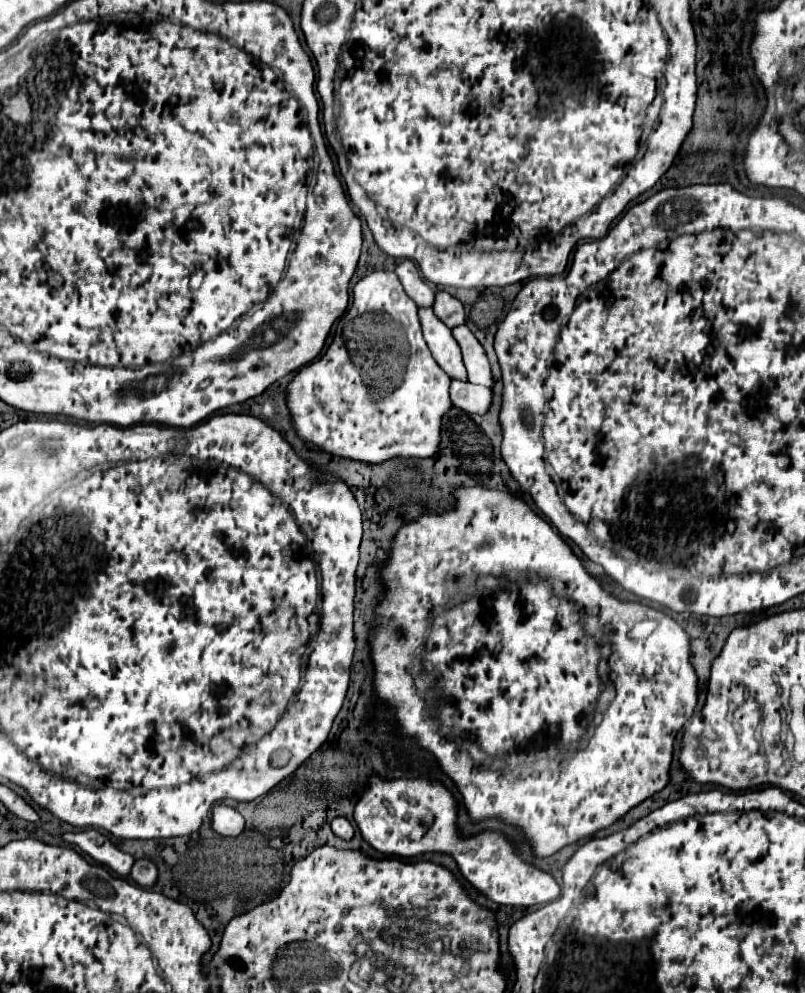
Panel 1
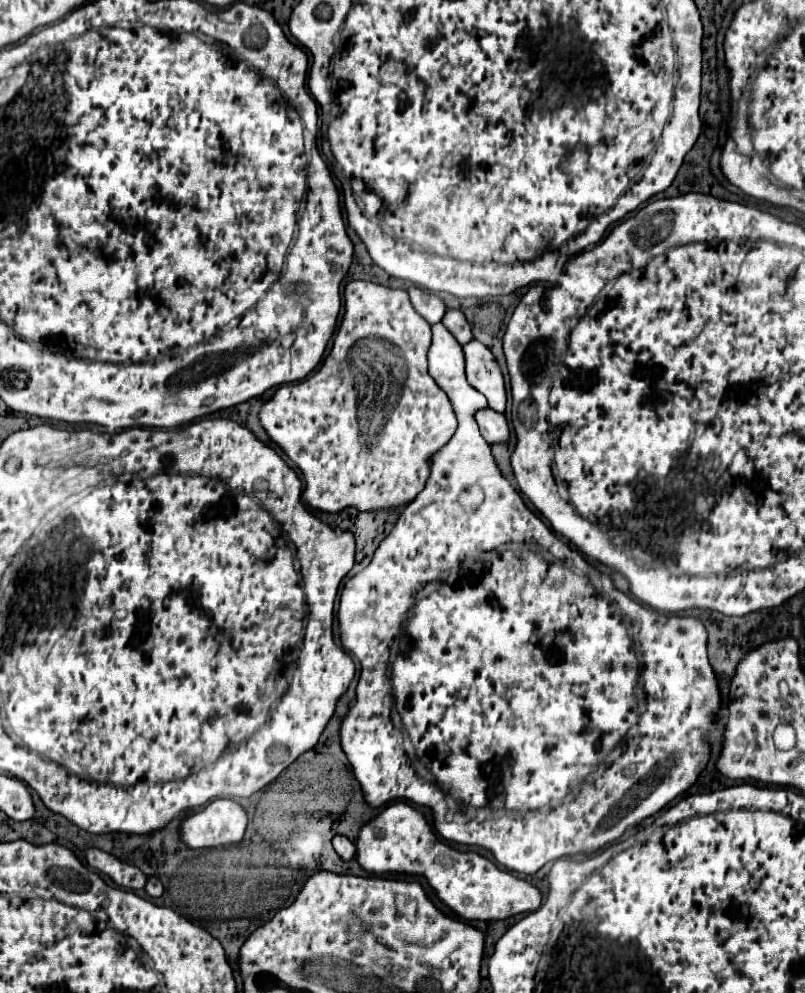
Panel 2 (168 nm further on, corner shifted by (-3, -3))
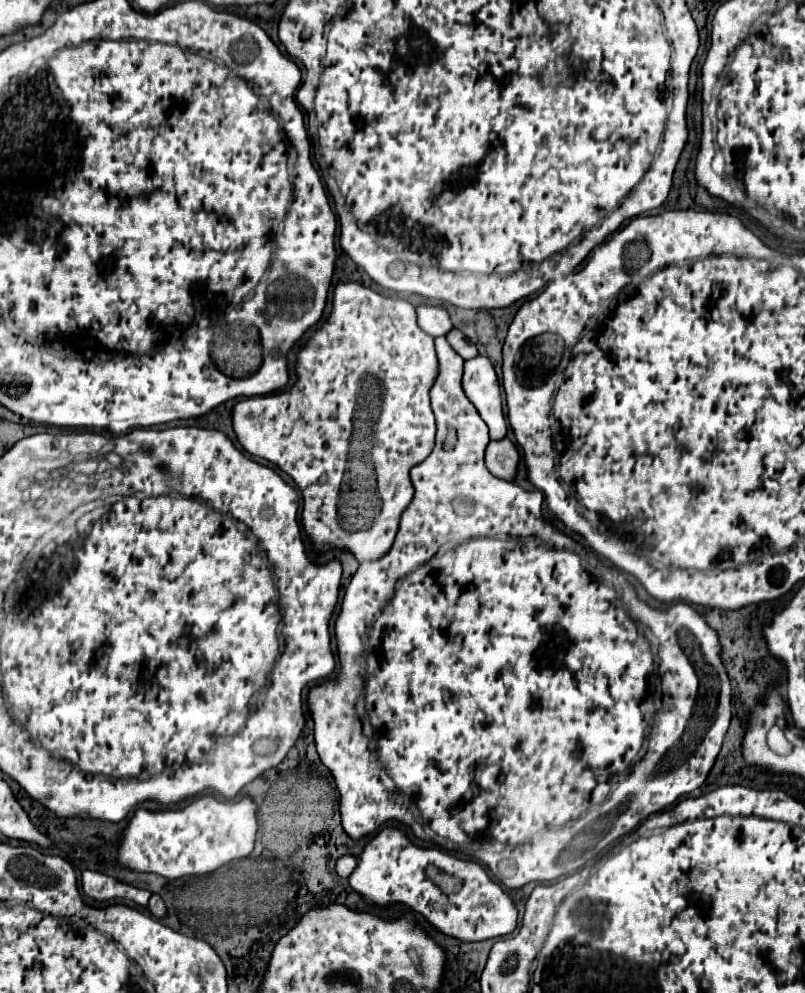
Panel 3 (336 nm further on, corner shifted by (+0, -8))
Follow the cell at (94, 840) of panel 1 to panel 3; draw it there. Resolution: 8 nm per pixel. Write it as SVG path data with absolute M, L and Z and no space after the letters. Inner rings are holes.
M85 870L83 872L83 890L87 896L95 900L113 900L113 898L125 898L139 906L147 906L151 892L143 888L135 888L131 884L121 882L119 878L101 874L97 870Z

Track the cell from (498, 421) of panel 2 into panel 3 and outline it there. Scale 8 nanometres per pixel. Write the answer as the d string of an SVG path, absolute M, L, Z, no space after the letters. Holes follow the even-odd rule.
M509 438L491 440L485 448L485 466L503 480L511 480L515 476L519 462L519 452Z

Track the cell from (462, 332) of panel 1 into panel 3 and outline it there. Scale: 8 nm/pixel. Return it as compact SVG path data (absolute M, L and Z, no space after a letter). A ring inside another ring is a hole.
M475 356L471 360L465 360L463 390L479 410L485 424L489 426L489 436L503 438L507 434L503 398L501 398L501 388L499 388L495 368L489 362L489 358Z

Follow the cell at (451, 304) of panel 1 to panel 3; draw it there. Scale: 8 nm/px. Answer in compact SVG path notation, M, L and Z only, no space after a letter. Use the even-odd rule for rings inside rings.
M453 328L449 334L447 334L447 342L451 344L451 348L461 356L461 358L471 358L471 356L477 356L477 346L467 340L457 328Z

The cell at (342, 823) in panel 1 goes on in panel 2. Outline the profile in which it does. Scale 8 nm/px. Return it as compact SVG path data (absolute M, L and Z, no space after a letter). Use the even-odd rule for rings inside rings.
M336 835L332 843L334 843L334 849L336 849L336 853L338 853L338 857L340 857L342 861L350 861L350 859L354 857L356 847L354 847L354 843L352 843L348 837Z

